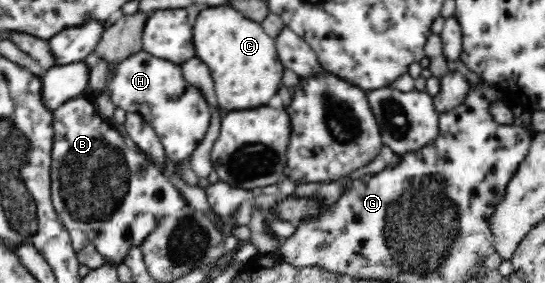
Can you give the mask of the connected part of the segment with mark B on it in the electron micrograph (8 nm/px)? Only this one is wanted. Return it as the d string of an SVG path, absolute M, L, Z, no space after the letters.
M91 95L80 96L60 105L56 111L53 111L53 126L55 131L51 161L51 199L53 201L53 206L58 209L60 217L65 219L64 224L68 229L76 228L85 233L88 241L94 244L96 251L104 256L104 260L106 260L104 264L118 267L123 263L130 249L134 246L139 246L148 236L152 235L152 233L158 229L158 225L161 225L164 218L184 211L184 208L190 206L189 202L174 186L174 183L171 183L167 175L164 175L157 167L151 165L140 152L128 149L126 141L124 141L122 135L118 133L118 130L113 127L112 122L107 121L104 117L97 114L97 108L95 107Z

